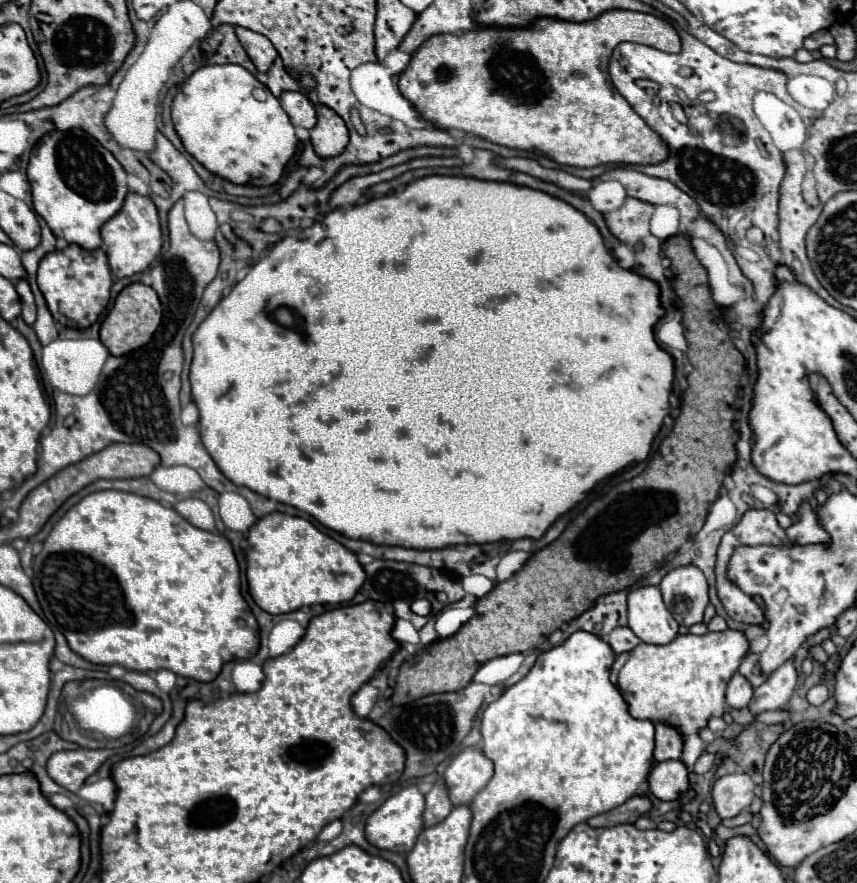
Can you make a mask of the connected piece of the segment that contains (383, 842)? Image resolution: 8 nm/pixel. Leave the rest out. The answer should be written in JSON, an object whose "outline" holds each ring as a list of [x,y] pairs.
{"outline":[[[409,785],[401,789],[399,793],[391,795],[377,811],[373,811],[367,819],[365,835],[367,841],[373,843],[379,849],[387,851],[397,851],[397,853],[407,853],[413,849],[413,843],[417,841],[417,835],[423,831],[423,809],[425,809],[425,797],[417,789],[417,785]]]}

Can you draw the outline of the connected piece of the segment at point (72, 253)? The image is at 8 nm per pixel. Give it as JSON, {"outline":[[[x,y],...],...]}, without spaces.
{"outline":[[[67,245],[63,251],[53,251],[45,255],[39,263],[37,271],[37,285],[43,291],[49,311],[53,317],[65,327],[85,329],[97,321],[97,317],[105,311],[109,303],[109,289],[111,289],[111,269],[103,249],[87,251],[79,245]]]}

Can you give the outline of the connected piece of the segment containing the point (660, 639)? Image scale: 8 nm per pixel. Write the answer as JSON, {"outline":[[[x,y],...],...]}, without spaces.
{"outline":[[[647,585],[627,595],[627,619],[633,633],[645,643],[669,643],[679,629],[663,603],[659,587]]]}

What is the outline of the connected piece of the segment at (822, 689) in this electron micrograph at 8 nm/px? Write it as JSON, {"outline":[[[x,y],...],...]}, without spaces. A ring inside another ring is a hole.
{"outline":[[[815,685],[807,693],[807,699],[811,705],[823,705],[827,701],[827,697],[829,697],[829,691],[825,685]]]}

